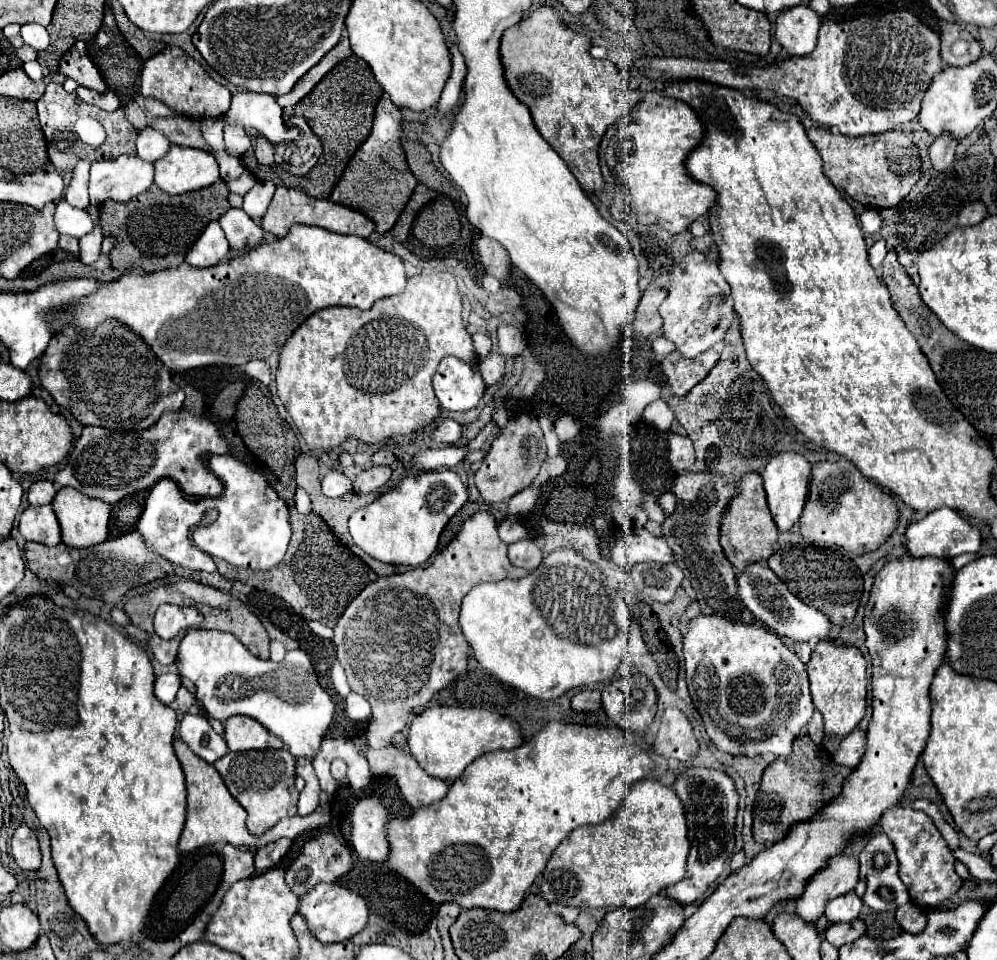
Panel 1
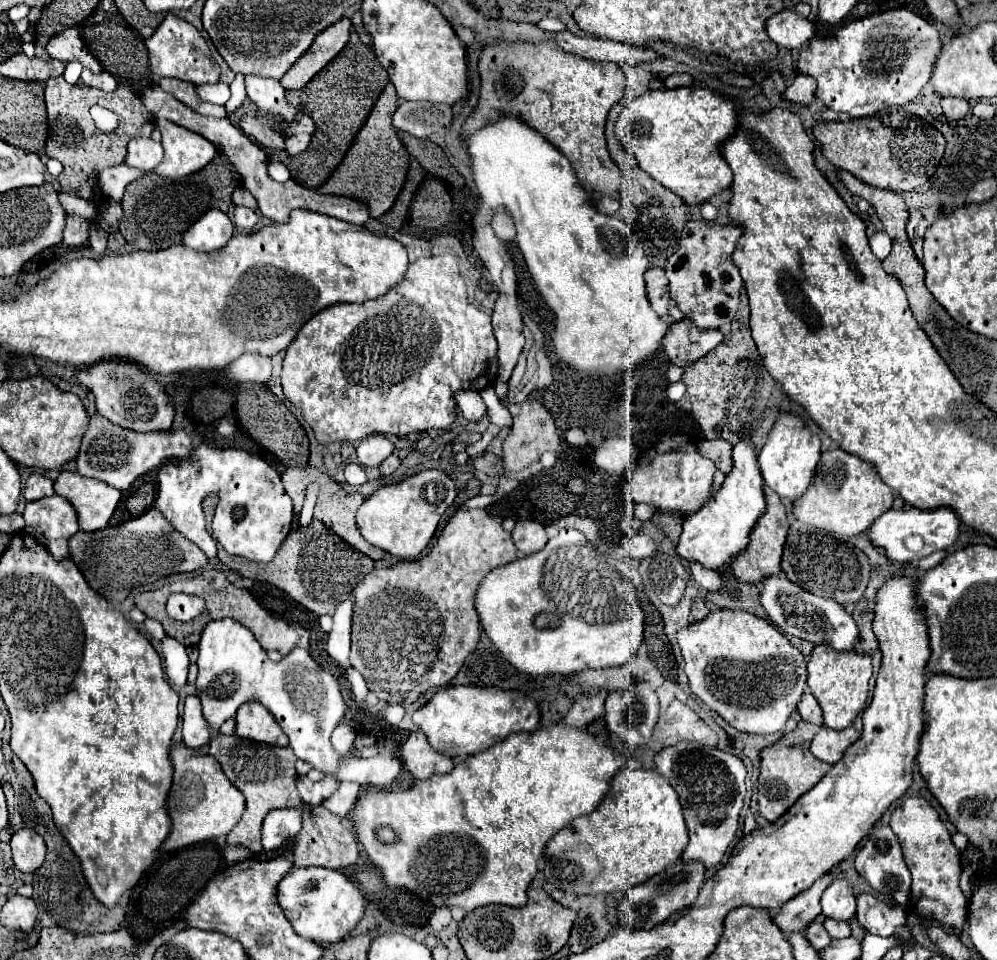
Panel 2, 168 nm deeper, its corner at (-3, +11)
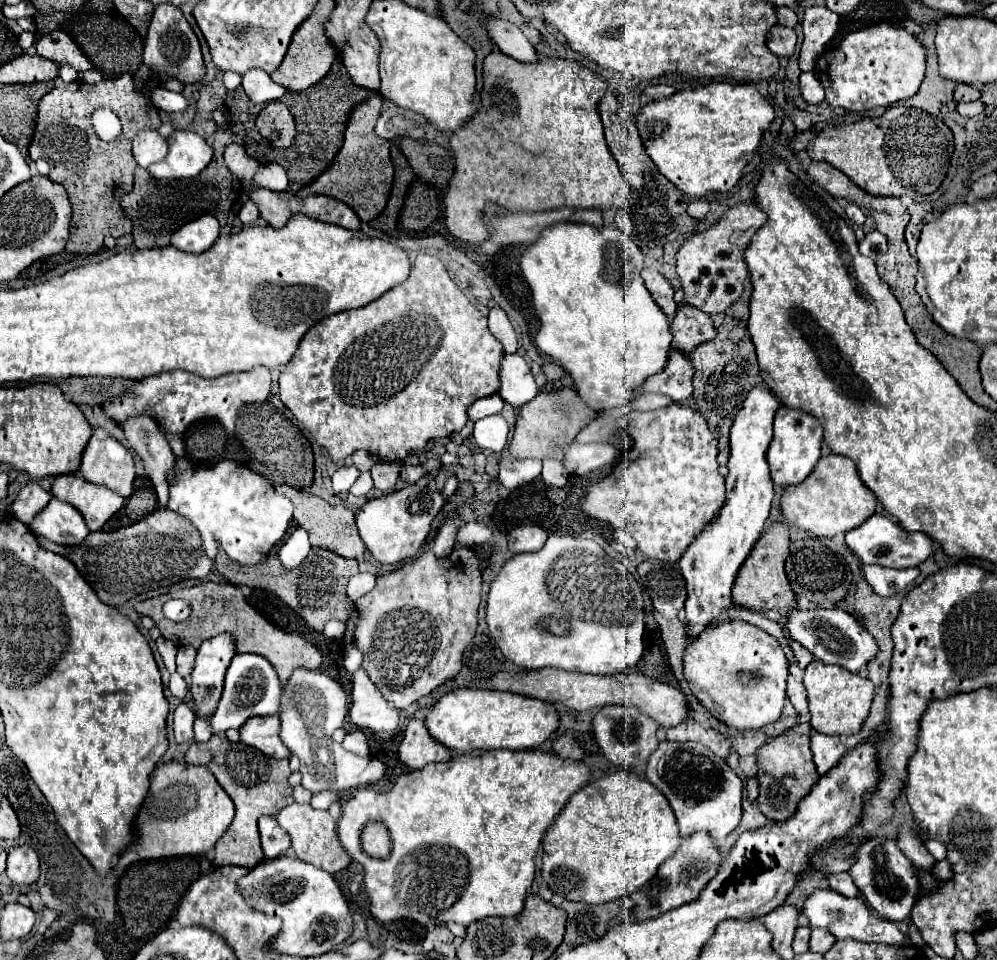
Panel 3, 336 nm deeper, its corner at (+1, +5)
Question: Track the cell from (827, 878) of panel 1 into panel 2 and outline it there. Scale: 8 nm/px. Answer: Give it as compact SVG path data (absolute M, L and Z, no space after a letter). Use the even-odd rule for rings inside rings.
M824 875L816 883L812 883L808 889L800 891L800 895L784 903L780 913L774 917L774 923L780 927L780 931L784 933L804 931L806 925L812 923L816 915L820 915L820 895L830 883L832 883L832 877Z

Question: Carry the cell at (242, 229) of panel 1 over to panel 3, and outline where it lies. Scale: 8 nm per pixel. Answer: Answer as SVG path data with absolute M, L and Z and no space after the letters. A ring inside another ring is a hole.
M248 201L242 205L242 209L240 209L240 213L238 213L238 219L240 219L244 225L252 225L258 217L260 217L260 213L258 213L256 205L254 205L254 203L248 203Z

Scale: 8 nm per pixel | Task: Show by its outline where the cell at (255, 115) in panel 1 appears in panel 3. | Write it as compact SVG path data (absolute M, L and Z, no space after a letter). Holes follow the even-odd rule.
M250 69L248 73L244 73L242 87L244 87L246 95L250 97L250 101L258 101L258 103L276 101L286 93L286 89L276 85L270 79L270 75L264 73L262 69Z

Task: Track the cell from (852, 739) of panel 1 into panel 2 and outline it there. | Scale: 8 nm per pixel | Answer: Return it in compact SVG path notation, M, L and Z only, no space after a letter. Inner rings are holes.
M822 727L812 743L810 743L810 751L824 763L834 765L836 761L840 761L840 757L844 755L844 751L858 739L858 731L854 727L846 727L842 731L830 729L830 727Z

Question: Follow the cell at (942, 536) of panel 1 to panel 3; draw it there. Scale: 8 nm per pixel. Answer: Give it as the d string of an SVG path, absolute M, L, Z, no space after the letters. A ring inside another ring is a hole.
M876 513L868 521L864 521L864 525L846 533L846 545L866 565L874 563L874 565L892 567L892 569L906 569L906 567L916 567L916 565L924 563L932 555L934 541L926 533L908 533L898 523Z

